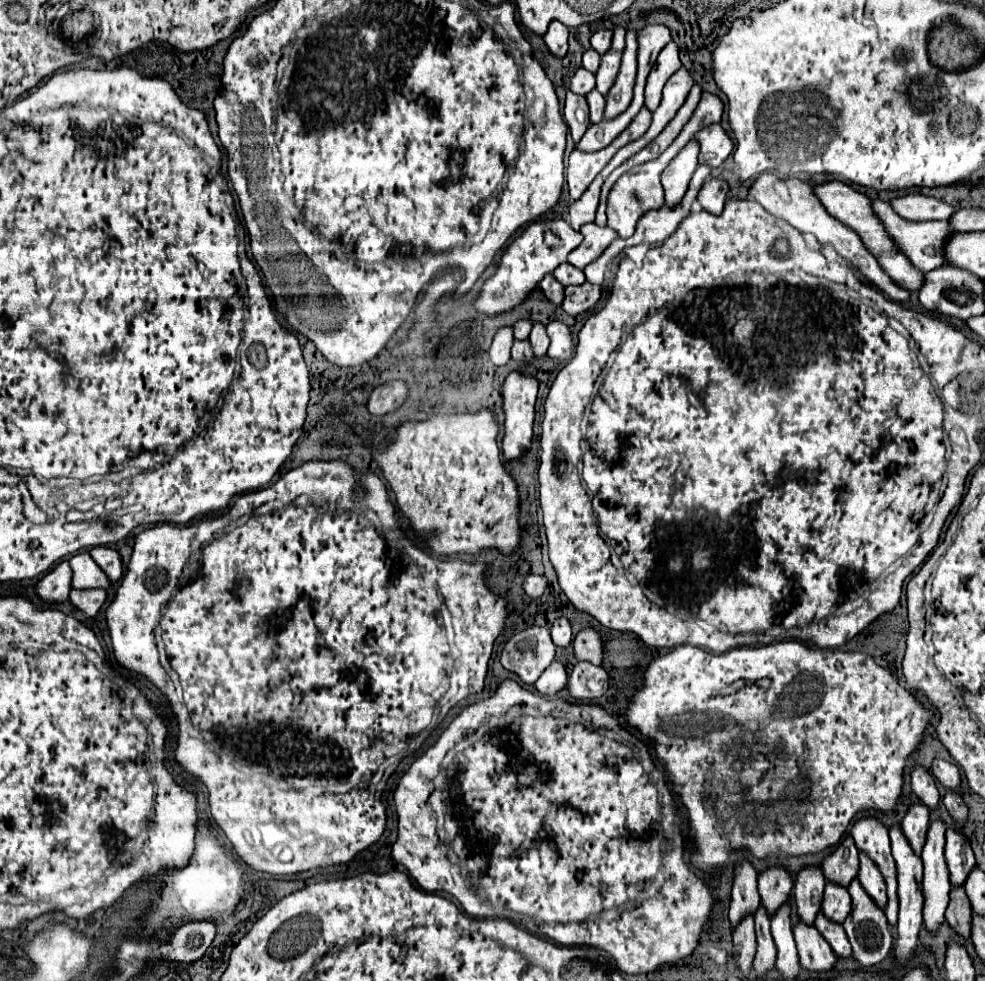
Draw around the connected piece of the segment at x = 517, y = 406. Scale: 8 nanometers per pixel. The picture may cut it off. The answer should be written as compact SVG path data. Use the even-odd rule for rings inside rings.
M513 372L503 384L503 456L507 462L521 458L531 448L533 418L537 400L537 380L527 378L521 372Z

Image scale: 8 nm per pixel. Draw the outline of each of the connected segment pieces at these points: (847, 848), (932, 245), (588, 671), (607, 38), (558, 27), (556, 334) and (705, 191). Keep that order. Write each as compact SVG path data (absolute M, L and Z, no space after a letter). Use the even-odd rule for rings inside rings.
M847 836L833 854L829 854L823 862L823 876L827 882L845 886L851 884L851 880L857 876L859 872L859 852L855 848L855 842L851 840L851 836Z
M873 200L873 210L875 214L883 220L887 232L891 234L891 238L899 244L901 252L911 260L913 266L917 266L921 272L931 272L939 266L945 266L947 260L943 258L943 248L947 244L947 240L951 240L951 234L955 236L957 232L951 228L949 220L941 220L941 222L909 222L905 218L901 218L889 202L881 202L881 200Z
M577 662L567 678L569 696L575 702L587 702L603 696L609 688L609 676L601 666L589 662Z
M597 30L593 36L591 36L591 48L599 54L605 54L611 46L611 36L613 32L611 30Z
M551 22L547 34L543 36L549 52L557 58L563 58L567 54L567 36L569 36L569 30L561 24L561 22Z
M559 320L549 322L547 324L547 336L551 340L547 356L555 358L555 360L561 360L561 362L571 360L571 356L573 356L573 340L571 340L569 328Z
M713 178L713 180L709 180L709 182L703 184L697 200L703 206L703 210L707 210L709 214L719 216L721 210L723 210L723 206L725 206L727 192L729 192L727 182L725 180L719 180L719 178Z

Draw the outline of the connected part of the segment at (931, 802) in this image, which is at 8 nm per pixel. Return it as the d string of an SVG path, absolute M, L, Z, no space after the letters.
M917 766L913 772L911 772L911 786L913 786L913 792L917 794L917 798L929 808L929 810L937 810L939 808L939 790L935 786L935 778L923 770L921 766Z

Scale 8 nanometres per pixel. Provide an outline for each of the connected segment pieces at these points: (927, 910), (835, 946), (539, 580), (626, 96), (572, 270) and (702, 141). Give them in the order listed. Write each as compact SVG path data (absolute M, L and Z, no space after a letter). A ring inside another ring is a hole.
M937 818L927 834L927 842L923 848L923 924L925 928L935 934L939 926L945 922L945 908L949 904L949 876L947 864L943 860L943 846L945 846L945 824Z
M821 912L817 914L815 920L815 928L819 930L819 934L829 942L831 950L835 952L837 958L849 958L851 956L851 944L847 940L847 934L843 930L841 924L835 924L831 920L827 920Z
M531 574L531 576L527 576L525 582L523 582L523 590L525 590L525 594L531 596L531 598L539 598L539 596L545 592L545 588L547 588L545 576L535 576L535 574Z
M629 30L621 70L619 70L617 80L611 86L609 94L605 96L605 102L607 102L605 118L615 118L627 110L627 106L631 104L631 98L633 98L635 74L637 74L637 34L633 30Z
M561 264L555 272L553 272L553 276L563 284L563 286L571 286L571 284L583 284L585 282L585 274L581 272L581 270L577 270L575 266L571 266L571 264Z
M711 124L695 134L699 144L699 164L707 164L711 168L721 166L729 154L733 152L733 142L721 128L721 124Z

